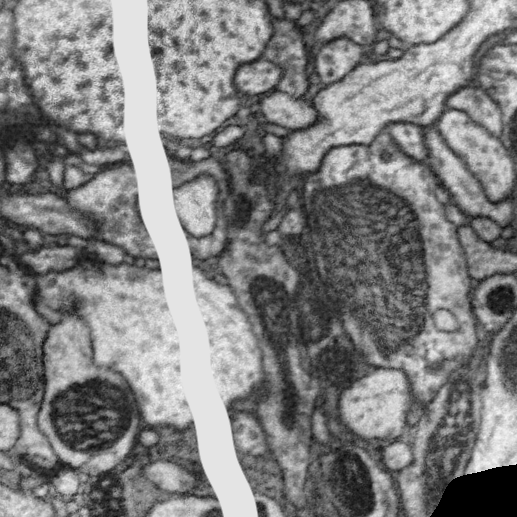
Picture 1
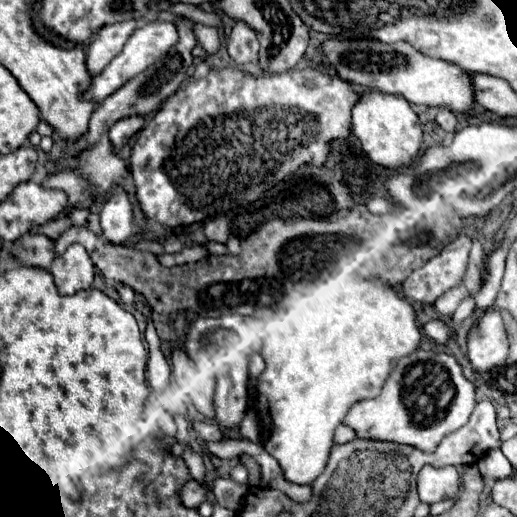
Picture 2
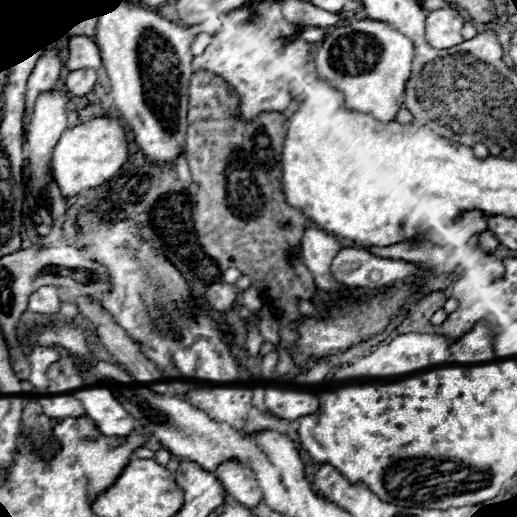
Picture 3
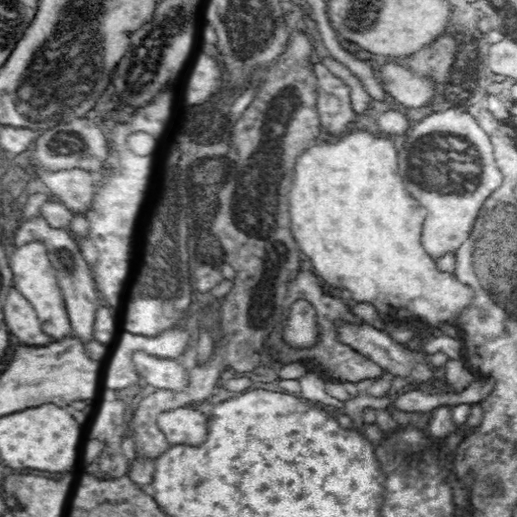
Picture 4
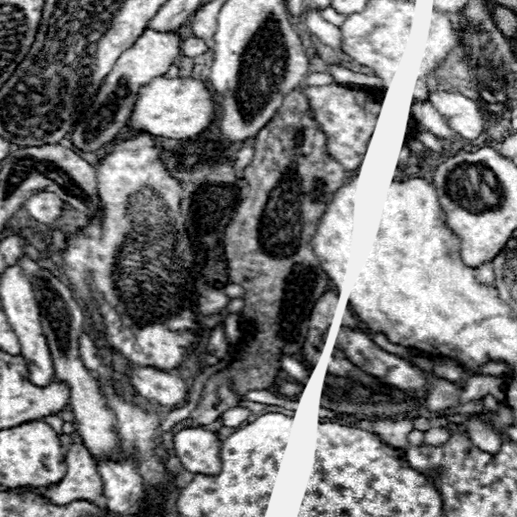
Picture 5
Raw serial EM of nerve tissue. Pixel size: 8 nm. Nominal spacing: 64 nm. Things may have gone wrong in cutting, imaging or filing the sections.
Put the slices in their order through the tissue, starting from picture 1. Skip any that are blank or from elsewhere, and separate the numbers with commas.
1, 4, 2, 5, 3

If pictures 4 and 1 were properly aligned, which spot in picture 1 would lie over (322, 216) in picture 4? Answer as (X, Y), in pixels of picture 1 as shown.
(214, 320)

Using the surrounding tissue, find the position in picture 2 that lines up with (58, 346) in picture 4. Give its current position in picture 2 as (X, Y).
(92, 91)

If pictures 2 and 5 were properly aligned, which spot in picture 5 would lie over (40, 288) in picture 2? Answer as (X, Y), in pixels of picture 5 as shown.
(204, 489)

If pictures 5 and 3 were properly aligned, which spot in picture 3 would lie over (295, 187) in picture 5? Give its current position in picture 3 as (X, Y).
(242, 151)

